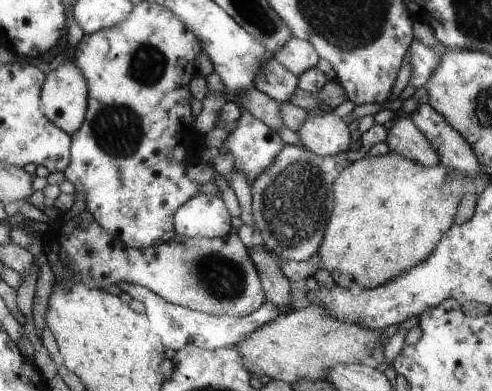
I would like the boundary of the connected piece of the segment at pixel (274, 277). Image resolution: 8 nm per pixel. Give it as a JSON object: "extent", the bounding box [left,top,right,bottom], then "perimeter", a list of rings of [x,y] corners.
{"extent":[247,246,293,314],"perimeter":[[[262,246],[247,250],[259,273],[266,301],[278,306],[282,314],[293,309],[291,281],[282,273],[278,257],[267,252]]]}

